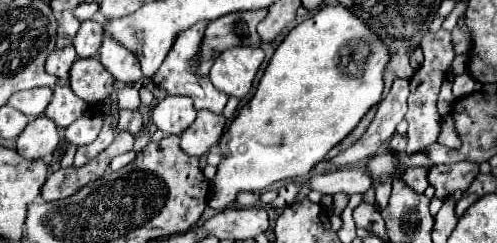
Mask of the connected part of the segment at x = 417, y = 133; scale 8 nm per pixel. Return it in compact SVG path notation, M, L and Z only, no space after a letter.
M439 29L437 33L427 33L421 41L421 49L425 55L425 61L421 65L421 69L409 79L409 111L405 115L405 121L409 123L407 129L407 153L415 153L421 147L427 147L431 143L437 141L439 133L441 133L441 115L437 111L437 97L443 85L443 79L447 77L447 71L455 59L455 51L453 51L453 43L451 43L451 31Z

